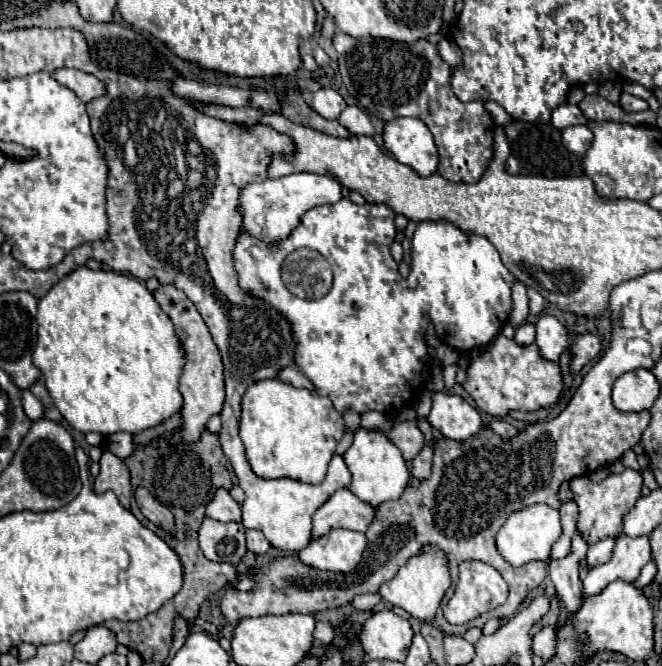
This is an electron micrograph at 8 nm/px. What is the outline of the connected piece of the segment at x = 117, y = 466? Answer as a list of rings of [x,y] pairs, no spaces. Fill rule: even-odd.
[[[110,450],[102,452],[100,458],[100,474],[94,480],[94,490],[98,494],[112,490],[120,504],[128,510],[130,508],[130,498],[132,498],[132,488],[130,488],[130,472],[124,466],[120,458],[116,458]]]

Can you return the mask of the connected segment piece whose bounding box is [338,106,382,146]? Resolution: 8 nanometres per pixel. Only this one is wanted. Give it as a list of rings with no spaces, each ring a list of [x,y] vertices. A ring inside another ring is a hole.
[[[348,106],[348,108],[338,116],[338,122],[340,122],[344,128],[348,128],[350,134],[354,134],[354,136],[362,136],[362,134],[364,134],[364,136],[370,136],[372,140],[376,140],[378,146],[382,146],[382,138],[378,138],[376,130],[374,130],[374,126],[372,126],[372,122],[370,122],[370,118],[368,118],[366,112],[360,110],[358,106]]]

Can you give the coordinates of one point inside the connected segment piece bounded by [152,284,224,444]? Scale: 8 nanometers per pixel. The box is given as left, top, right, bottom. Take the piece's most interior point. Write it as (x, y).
(202, 385)

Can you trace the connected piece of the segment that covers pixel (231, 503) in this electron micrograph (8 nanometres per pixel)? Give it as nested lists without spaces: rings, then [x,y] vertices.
[[[218,488],[206,506],[206,516],[218,522],[240,522],[240,504],[228,490]]]

